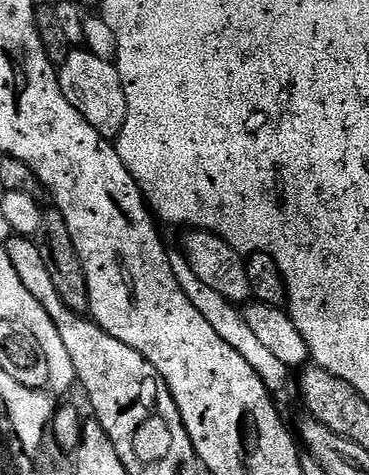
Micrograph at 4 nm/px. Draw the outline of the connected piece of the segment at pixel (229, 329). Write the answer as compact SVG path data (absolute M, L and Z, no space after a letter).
M184 257L171 258L170 264L174 270L174 276L178 278L178 284L184 290L185 296L188 297L192 305L199 309L203 314L204 319L208 321L212 329L215 329L216 333L223 337L224 341L228 342L228 345L232 346L232 349L244 357L244 361L248 361L248 365L256 371L256 375L264 381L264 385L271 394L278 394L278 391L282 390L288 383L288 375L290 375L290 368L281 364L277 359L276 353L271 353L263 344L261 344L259 338L253 334L252 329L249 328L248 323L244 321L241 310L235 307L235 304L228 302L228 300L218 293L214 289L209 288L204 282L192 272L190 263Z

